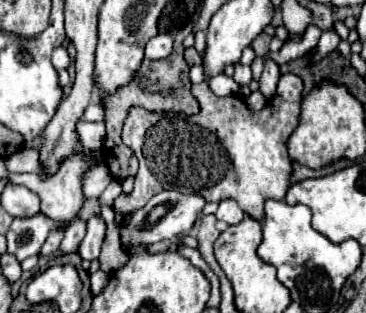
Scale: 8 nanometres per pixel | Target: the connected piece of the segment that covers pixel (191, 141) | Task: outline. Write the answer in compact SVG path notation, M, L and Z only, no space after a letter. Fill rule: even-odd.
M282 74L278 80L278 94L264 110L252 112L240 96L218 98L208 84L202 82L192 86L192 94L200 102L200 112L196 116L184 118L174 112L154 114L144 108L132 108L124 122L122 142L134 152L140 168L134 180L134 192L118 196L114 208L128 214L142 208L156 192L184 186L204 196L206 202L220 202L234 196L250 218L262 220L264 202L270 198L284 200L290 186L292 160L286 142L300 120L302 90L304 84L300 76Z

